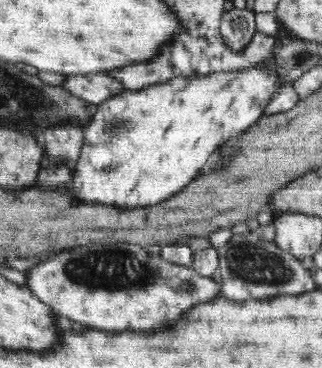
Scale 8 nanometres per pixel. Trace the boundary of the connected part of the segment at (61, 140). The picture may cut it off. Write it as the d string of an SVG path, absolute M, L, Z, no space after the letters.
M78 123L50 128L44 132L44 154L48 155L52 165L69 164L69 168L74 168L80 158L83 139L83 128L79 128Z

